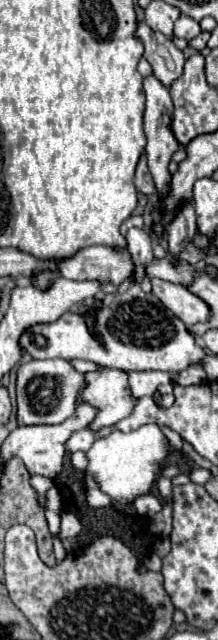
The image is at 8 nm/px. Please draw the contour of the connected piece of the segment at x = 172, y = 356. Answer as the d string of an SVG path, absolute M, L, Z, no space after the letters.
M128 229L126 235L128 241L128 253L134 263L134 275L120 283L118 291L112 295L104 295L100 299L100 305L92 311L94 317L94 335L90 333L90 327L84 321L84 315L80 313L64 313L56 323L48 325L34 325L30 327L22 339L20 345L26 353L30 353L34 359L86 359L94 361L102 367L120 369L120 371L146 371L146 369L158 369L158 371L170 371L180 373L190 363L202 361L202 347L196 345L194 335L186 329L186 325L168 311L166 319L166 307L160 303L158 297L146 295L140 287L140 281L144 279L146 265L154 259L152 257L152 245L150 235L144 229Z

